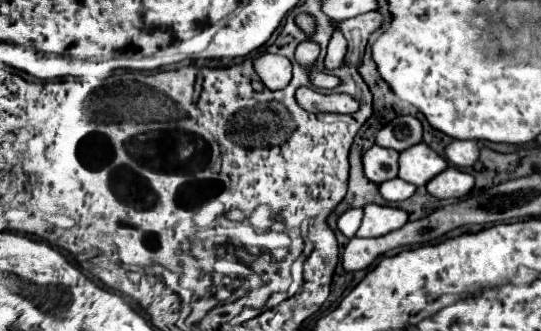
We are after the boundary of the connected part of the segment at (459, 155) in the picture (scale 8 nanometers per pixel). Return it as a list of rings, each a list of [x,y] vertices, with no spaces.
[[[453,140],[445,148],[445,156],[459,168],[473,166],[479,160],[479,146],[473,140]]]

